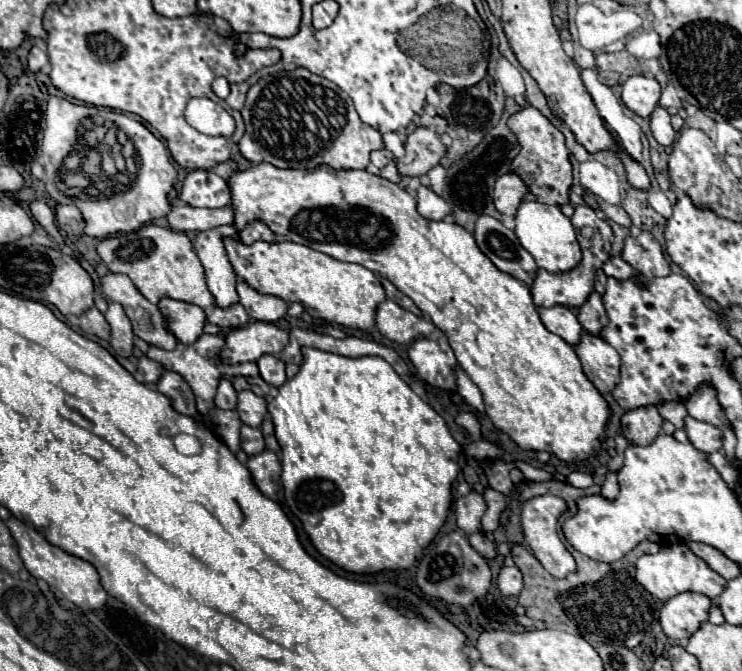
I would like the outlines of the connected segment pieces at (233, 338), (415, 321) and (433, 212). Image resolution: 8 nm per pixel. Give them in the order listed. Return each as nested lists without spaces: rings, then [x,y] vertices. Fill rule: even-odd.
[[[250,322],[226,336],[222,358],[226,362],[256,362],[262,354],[278,354],[288,344],[288,330],[270,322]]]
[[[384,300],[376,310],[376,330],[398,344],[410,344],[416,338],[430,336],[436,332],[436,326],[412,312],[406,312],[392,300]]]
[[[420,186],[420,188],[418,188],[416,200],[418,200],[418,204],[416,204],[418,212],[420,212],[424,218],[428,218],[428,220],[442,220],[442,218],[450,212],[450,206],[446,204],[446,200],[440,198],[440,196],[436,196],[436,194],[434,194],[430,188],[426,188],[426,186]]]

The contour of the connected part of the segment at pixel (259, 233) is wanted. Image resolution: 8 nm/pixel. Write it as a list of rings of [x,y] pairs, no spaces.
[[[254,222],[254,224],[248,224],[248,226],[240,232],[240,240],[242,240],[244,244],[252,244],[252,242],[256,242],[256,240],[276,242],[276,236],[270,232],[270,228],[266,228],[266,224]]]

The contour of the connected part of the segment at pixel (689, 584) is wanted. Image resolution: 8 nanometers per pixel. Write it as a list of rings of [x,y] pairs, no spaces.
[[[684,542],[662,546],[660,552],[652,554],[652,556],[640,556],[638,564],[636,564],[636,580],[654,598],[658,598],[662,602],[666,602],[682,592],[698,592],[708,598],[718,598],[726,586],[726,580],[718,572],[714,572],[702,558],[692,554],[692,550]]]

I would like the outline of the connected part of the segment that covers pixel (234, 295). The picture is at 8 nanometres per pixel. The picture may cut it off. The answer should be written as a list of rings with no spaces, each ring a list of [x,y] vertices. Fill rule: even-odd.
[[[222,226],[222,228],[212,228],[206,232],[200,232],[194,240],[196,254],[206,270],[206,282],[210,292],[216,298],[216,304],[220,308],[228,308],[232,304],[238,304],[238,278],[232,270],[232,264],[228,262],[222,236],[224,234],[236,234],[234,226]]]

